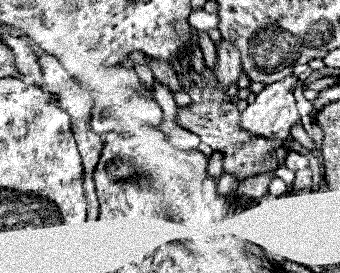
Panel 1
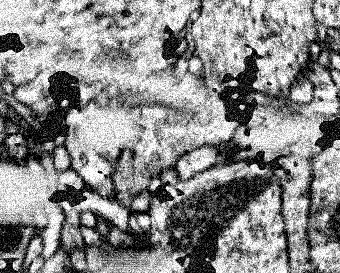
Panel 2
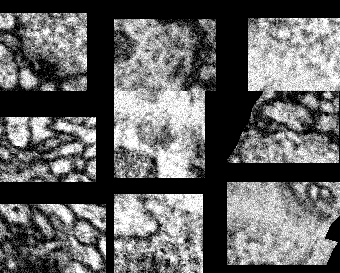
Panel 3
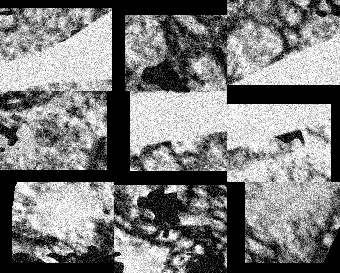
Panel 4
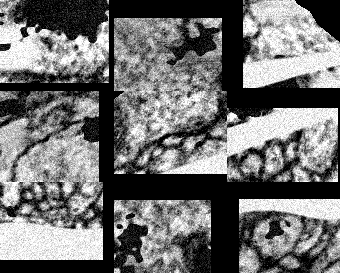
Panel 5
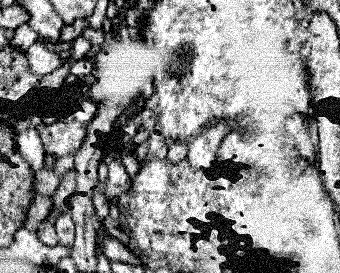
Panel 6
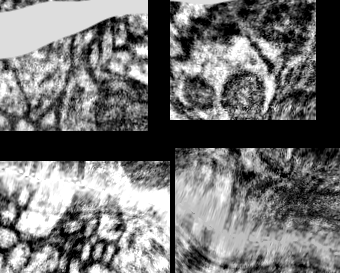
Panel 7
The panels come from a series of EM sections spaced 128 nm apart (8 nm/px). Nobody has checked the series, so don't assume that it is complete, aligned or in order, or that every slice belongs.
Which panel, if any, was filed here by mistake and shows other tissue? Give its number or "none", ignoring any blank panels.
none

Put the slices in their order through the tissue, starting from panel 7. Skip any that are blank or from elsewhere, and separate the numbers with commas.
7, 3, 6, 4, 5, 1, 2

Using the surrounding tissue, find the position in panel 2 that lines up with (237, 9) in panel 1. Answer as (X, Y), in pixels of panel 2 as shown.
(151, 36)

